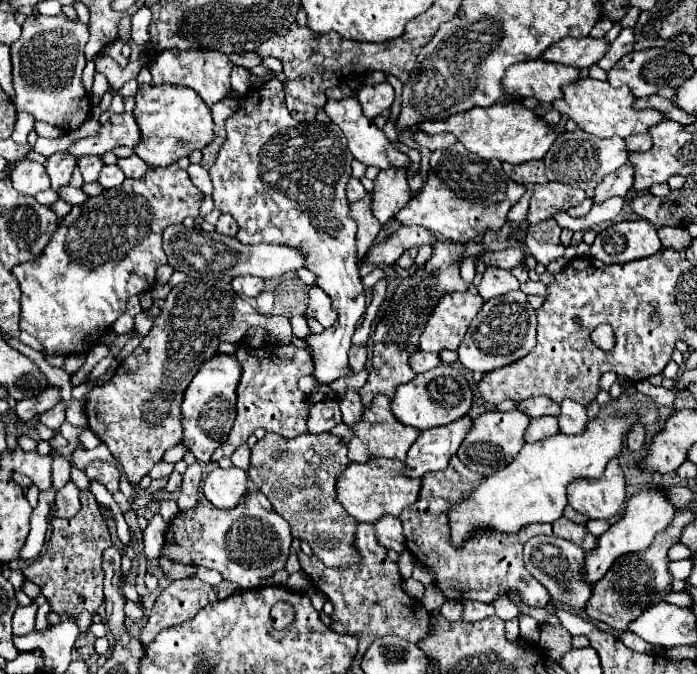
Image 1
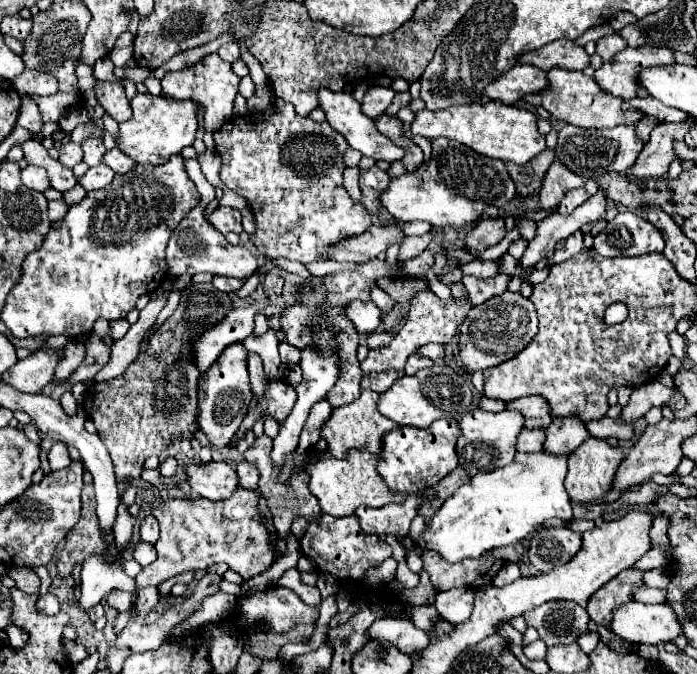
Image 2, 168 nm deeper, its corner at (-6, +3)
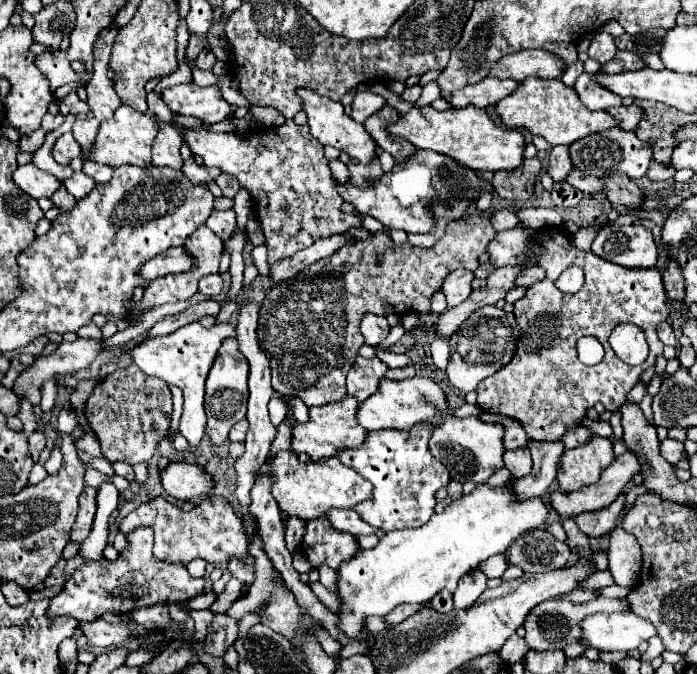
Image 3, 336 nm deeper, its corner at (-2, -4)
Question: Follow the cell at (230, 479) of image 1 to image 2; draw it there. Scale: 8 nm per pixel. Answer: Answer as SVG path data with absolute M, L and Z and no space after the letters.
M225 462L191 464L185 470L191 488L209 500L227 500L239 488L237 472Z

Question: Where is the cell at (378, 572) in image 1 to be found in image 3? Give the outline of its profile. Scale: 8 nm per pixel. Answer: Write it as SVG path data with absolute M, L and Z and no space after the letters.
M317 517L307 521L307 531L301 549L309 557L313 567L327 563L329 567L335 569L343 559L355 555L357 539L353 535L329 527L325 517Z

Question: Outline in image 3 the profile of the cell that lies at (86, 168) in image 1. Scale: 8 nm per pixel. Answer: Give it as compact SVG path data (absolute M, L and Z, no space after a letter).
M95 117L77 119L75 125L73 125L73 135L79 141L79 145L81 145L83 151L89 151L91 149L91 141L95 139L97 131L99 131L99 121Z

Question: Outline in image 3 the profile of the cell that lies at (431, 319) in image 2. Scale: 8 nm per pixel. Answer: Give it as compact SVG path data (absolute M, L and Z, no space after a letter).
M357 357L347 375L347 395L355 397L359 403L365 401L367 397L371 397L387 369L389 367L379 357L373 359Z

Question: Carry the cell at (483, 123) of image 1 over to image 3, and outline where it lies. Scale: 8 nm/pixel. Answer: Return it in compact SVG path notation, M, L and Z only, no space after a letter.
M431 105L413 107L389 127L389 133L413 143L419 149L429 149L447 155L459 165L469 167L473 171L513 171L515 167L519 167L519 161L523 161L525 149L525 137L521 131L511 131L503 125L493 123L485 109L477 109L473 105L465 109L447 111L437 111Z

